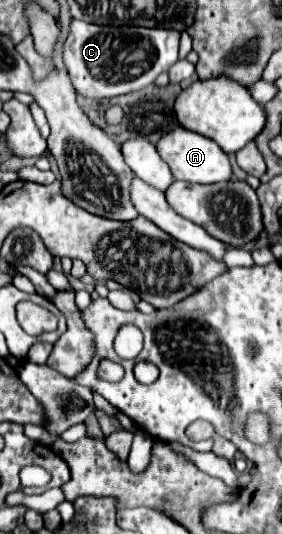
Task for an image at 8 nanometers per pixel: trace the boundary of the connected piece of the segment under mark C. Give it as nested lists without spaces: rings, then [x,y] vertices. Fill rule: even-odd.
[[[72,20],[70,32],[62,46],[62,58],[68,70],[68,76],[72,80],[72,86],[80,96],[94,98],[94,100],[114,98],[114,96],[122,96],[122,94],[146,88],[156,80],[160,72],[166,72],[178,60],[178,40],[180,40],[178,30],[140,28],[140,26],[98,26],[82,20]]]

